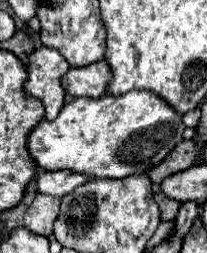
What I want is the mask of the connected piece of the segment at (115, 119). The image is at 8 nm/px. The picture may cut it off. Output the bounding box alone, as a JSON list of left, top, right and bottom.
[28,91,184,179]

